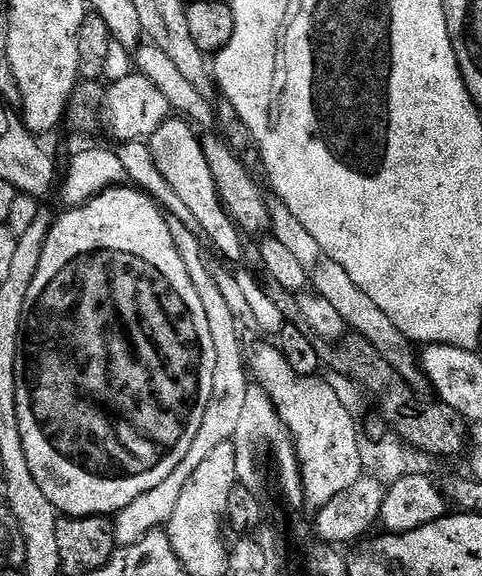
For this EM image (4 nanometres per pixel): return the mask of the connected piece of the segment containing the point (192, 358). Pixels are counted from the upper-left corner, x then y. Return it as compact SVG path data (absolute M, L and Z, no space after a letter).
M117 186L107 188L102 194L98 194L93 200L85 200L79 206L69 207L69 212L61 214L49 227L48 241L44 243L42 262L38 264L38 274L34 274L34 282L30 282L30 294L24 311L24 330L20 333L20 361L16 367L18 374L18 426L22 430L22 446L26 450L26 462L30 462L30 474L34 474L34 482L46 498L56 508L56 511L65 517L83 516L107 516L121 512L138 494L146 494L146 490L154 490L158 482L163 482L173 471L182 458L186 458L186 450L194 443L194 437L198 435L198 426L202 426L202 414L206 414L206 406L210 406L210 394L214 390L214 337L210 335L210 322L206 322L206 309L202 306L202 298L198 298L198 290L194 290L194 282L190 282L190 274L186 270L186 262L182 262L182 254L174 244L174 238L170 234L168 216L160 213L160 208L144 192L129 186Z

